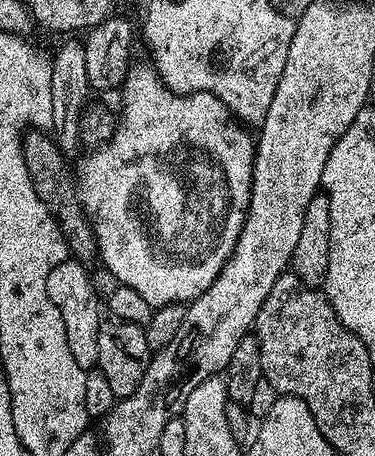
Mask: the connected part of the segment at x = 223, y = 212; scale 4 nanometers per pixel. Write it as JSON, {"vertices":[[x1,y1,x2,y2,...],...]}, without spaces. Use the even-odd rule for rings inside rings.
{"vertices":[[207,91,182,93,182,103,174,103,174,123,178,123,178,131,182,131,182,139,178,139,178,151,170,151,170,155,146,155,146,159,138,159,138,163,126,163,126,159,118,159,118,155,100,155,94,149,83,161,82,168,77,168,76,171,78,198,81,199,82,210,90,221,98,245,98,259,101,266,110,270,121,286,136,289,136,293,140,293,140,297,144,297,144,301,148,301,148,305,154,308,163,307,169,303,189,304,196,297,200,297,200,293,204,293,204,289,208,289,212,281,216,281,220,269,224,269,240,237,240,229,246,220,246,210,252,189,255,136,246,132,249,130,239,122,233,111,228,110,224,101,220,101,220,97]]}

